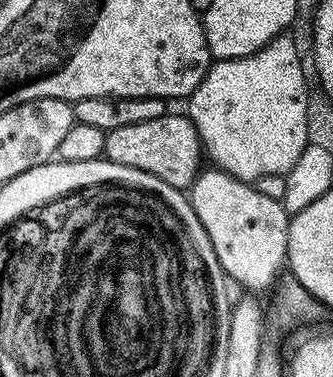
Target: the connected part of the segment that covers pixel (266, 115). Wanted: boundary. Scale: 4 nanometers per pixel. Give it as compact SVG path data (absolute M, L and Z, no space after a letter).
M287 33L279 34L274 40L270 40L270 44L266 44L258 52L254 52L250 56L242 56L241 58L225 58L223 60L213 61L212 67L206 72L206 76L202 80L202 84L198 84L198 88L192 93L192 97L187 99L186 113L191 118L192 123L196 126L196 131L200 133L200 141L203 149L213 158L215 165L221 170L225 170L230 176L240 179L242 182L249 184L259 183L259 178L272 178L287 174L290 168L294 168L294 164L298 160L298 156L302 156L302 152L308 146L308 133L306 132L306 108L308 107L308 91L310 89L309 79L304 77L304 69L300 63L298 56L298 48L294 48L294 40Z

